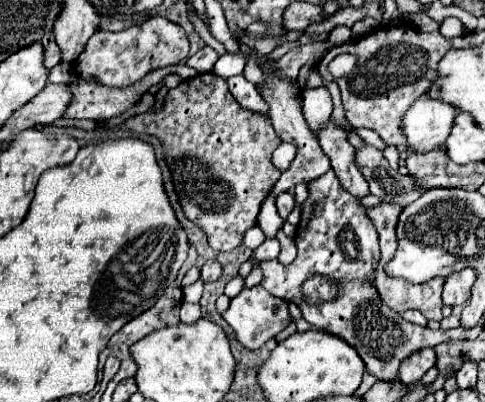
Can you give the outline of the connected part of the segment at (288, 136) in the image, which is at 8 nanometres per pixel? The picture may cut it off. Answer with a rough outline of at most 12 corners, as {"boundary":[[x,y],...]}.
{"boundary":[[273,68],[261,96],[275,132],[297,148],[273,194],[331,170],[299,106],[299,86]]}

